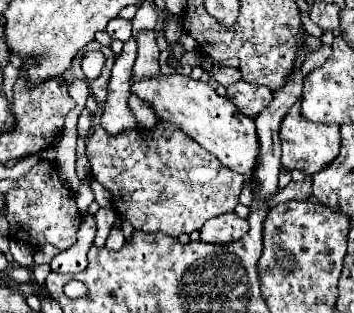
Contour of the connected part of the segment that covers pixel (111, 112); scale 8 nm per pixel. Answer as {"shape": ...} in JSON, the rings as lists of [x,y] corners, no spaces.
{"shape":[[[130,39],[124,43],[122,53],[114,61],[112,77],[108,83],[108,99],[102,109],[102,127],[112,135],[138,123],[128,107],[134,59],[136,59],[136,45],[134,39]]]}

